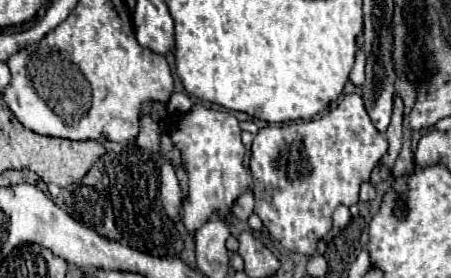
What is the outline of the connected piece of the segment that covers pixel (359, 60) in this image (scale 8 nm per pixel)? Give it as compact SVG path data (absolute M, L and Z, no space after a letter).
M360 35L360 37L358 37L358 57L356 57L354 69L352 69L352 73L350 73L350 83L356 85L356 87L362 83L364 65L366 65L366 57L364 57L364 51L362 51L362 35Z

